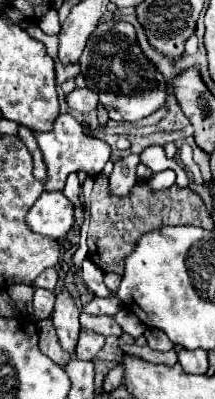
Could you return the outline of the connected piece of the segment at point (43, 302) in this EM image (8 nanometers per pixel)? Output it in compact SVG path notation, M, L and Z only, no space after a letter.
M35 288L35 298L33 298L33 308L35 308L35 316L37 320L43 320L47 316L51 316L53 306L55 304L55 294L51 290L45 288Z

